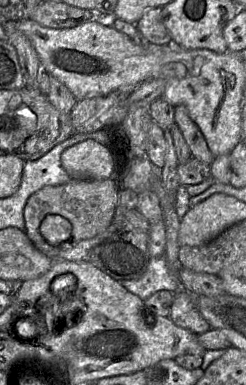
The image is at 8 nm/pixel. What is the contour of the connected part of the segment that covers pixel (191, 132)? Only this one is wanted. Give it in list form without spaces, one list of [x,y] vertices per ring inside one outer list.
[[[178,105],[174,109],[175,125],[181,131],[192,156],[204,164],[211,165],[215,156],[210,151],[202,132],[190,118],[187,108]]]

